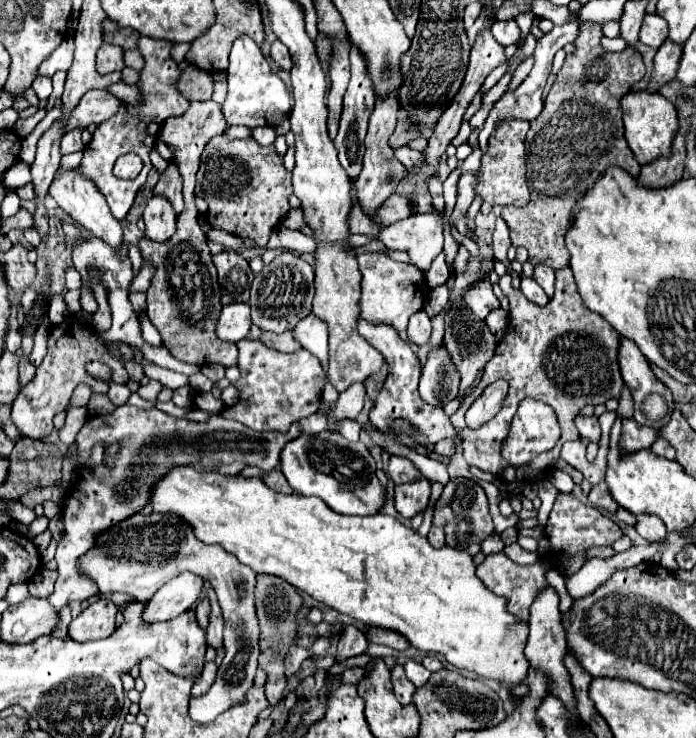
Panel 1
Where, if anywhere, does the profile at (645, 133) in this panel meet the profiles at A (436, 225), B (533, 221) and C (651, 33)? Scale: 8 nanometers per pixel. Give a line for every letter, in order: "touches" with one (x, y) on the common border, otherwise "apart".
A: apart
B: touches (624, 131)
C: apart

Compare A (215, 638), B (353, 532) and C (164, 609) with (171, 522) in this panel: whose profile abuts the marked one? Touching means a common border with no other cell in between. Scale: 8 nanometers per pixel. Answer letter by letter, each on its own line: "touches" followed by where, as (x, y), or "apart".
A: touches (221, 614)
B: touches (208, 543)
C: touches (175, 576)

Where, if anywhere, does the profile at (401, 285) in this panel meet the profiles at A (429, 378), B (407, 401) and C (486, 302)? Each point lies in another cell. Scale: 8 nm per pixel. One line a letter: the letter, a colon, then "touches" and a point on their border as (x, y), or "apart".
A: apart
B: touches (379, 324)
C: apart

